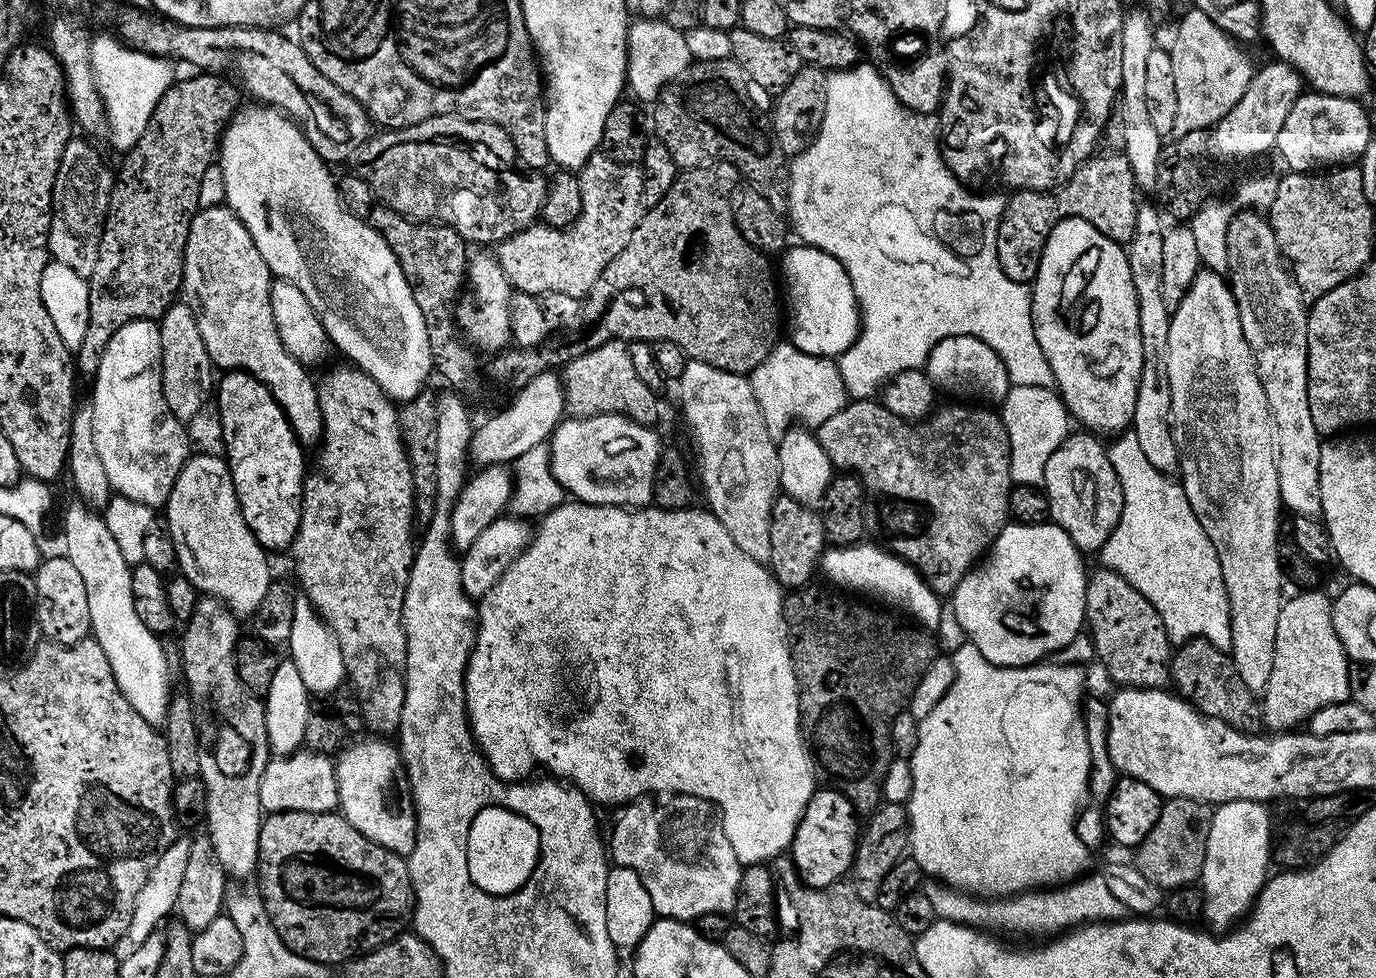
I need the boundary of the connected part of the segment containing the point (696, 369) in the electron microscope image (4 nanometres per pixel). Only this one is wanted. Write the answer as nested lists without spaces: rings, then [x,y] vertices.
[[[689,360],[686,370],[680,376],[678,387],[680,402],[684,406],[684,420],[688,423],[688,432],[696,447],[696,460],[700,463],[698,478],[704,482],[702,496],[704,492],[708,499],[707,511],[716,516],[718,522],[722,522],[726,534],[734,538],[742,554],[750,554],[750,558],[754,558],[759,564],[767,565],[770,558],[770,514],[781,491],[780,463],[777,441],[770,430],[766,430],[762,410],[754,398],[751,379],[738,372],[718,370],[697,360]]]

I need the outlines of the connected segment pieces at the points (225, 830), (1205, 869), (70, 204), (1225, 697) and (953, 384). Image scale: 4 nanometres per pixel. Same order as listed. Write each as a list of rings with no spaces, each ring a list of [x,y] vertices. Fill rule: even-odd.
[[[201,595],[194,614],[183,625],[184,637],[180,640],[184,680],[199,712],[199,778],[206,786],[206,835],[233,881],[256,876],[262,819],[259,786],[270,759],[264,701],[238,678],[236,645],[242,639],[239,623],[237,615],[223,601],[213,595]]]
[[[1239,800],[1238,802],[1226,802],[1219,805],[1212,813],[1212,825],[1210,826],[1210,838],[1206,838],[1206,862],[1202,866],[1202,874],[1200,875],[1199,883],[1204,890],[1204,914],[1202,917],[1203,923],[1212,930],[1228,930],[1237,922],[1243,921],[1248,915],[1253,904],[1256,903],[1256,897],[1259,896],[1261,888],[1264,886],[1264,881],[1269,879],[1270,871],[1268,872],[1268,860],[1270,864],[1270,853],[1274,848],[1274,839],[1272,840],[1272,820],[1268,817],[1267,803],[1258,800]]]
[[[73,138],[66,142],[62,162],[58,162],[58,174],[54,178],[48,251],[51,259],[62,262],[62,266],[70,266],[70,270],[85,278],[91,277],[98,258],[98,242],[102,242],[113,183],[113,169],[108,169],[107,162],[90,141]]]
[[[1188,640],[1172,653],[1170,680],[1175,691],[1193,704],[1203,716],[1213,716],[1239,732],[1259,733],[1262,728],[1262,704],[1257,693],[1242,682],[1231,655],[1205,640]]]
[[[947,336],[939,340],[930,350],[926,373],[937,389],[957,392],[960,395],[957,397],[967,398],[972,402],[1002,402],[1010,387],[1008,371],[1002,358],[993,348],[986,346],[986,342],[973,336]]]

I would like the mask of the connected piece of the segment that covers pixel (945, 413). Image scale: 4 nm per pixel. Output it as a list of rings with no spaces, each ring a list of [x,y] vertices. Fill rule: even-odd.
[[[853,399],[845,404],[842,410],[838,410],[838,414],[826,418],[826,422],[819,424],[814,432],[816,439],[826,450],[826,454],[831,458],[833,465],[845,473],[859,476],[860,481],[864,483],[864,519],[867,527],[871,531],[872,528],[876,531],[877,538],[875,537],[875,539],[889,552],[912,565],[924,577],[924,580],[932,587],[937,596],[941,598],[951,597],[953,590],[958,586],[958,582],[962,582],[962,578],[967,572],[972,571],[977,561],[992,547],[992,543],[996,541],[1004,525],[1009,523],[1008,503],[1010,502],[1010,490],[1014,486],[1010,474],[1010,438],[1006,434],[1004,419],[1001,418],[999,411],[993,410],[991,412],[988,409],[991,407],[988,406],[969,406],[964,402],[956,403],[960,404],[948,404],[945,408],[940,409],[937,407],[931,413],[930,419],[919,425],[921,427],[919,432],[915,423],[892,413],[879,399]]]

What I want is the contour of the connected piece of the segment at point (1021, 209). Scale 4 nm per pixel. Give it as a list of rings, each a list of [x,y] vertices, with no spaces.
[[[1111,150],[1093,154],[1077,168],[1069,180],[1055,190],[1030,192],[1016,190],[1007,197],[1004,213],[998,222],[996,253],[998,262],[1006,274],[1019,284],[1031,285],[1042,258],[1042,250],[1048,241],[1050,230],[1067,216],[1090,222],[1106,238],[1115,244],[1126,246],[1134,238],[1138,187],[1130,162],[1118,152]]]

